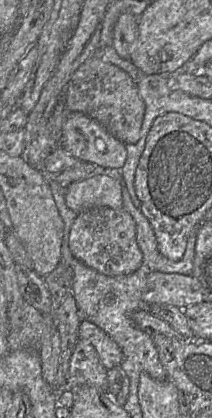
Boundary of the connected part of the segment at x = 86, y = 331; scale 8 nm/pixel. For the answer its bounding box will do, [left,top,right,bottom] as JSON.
[79,320,123,369]

